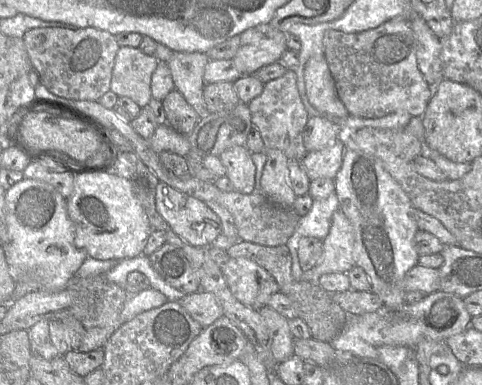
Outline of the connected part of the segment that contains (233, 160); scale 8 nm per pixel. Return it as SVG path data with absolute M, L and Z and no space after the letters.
M234 146L219 156L234 191L251 194L254 190L255 165L246 146Z

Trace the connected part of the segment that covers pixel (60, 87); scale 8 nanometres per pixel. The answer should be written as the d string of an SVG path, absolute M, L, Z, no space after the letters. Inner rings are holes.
M37 27L26 30L22 39L39 82L52 94L71 100L98 101L110 90L115 56L120 47L113 34L93 27Z

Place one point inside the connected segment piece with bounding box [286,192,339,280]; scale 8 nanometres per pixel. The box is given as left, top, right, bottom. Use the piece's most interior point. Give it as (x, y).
(316, 223)

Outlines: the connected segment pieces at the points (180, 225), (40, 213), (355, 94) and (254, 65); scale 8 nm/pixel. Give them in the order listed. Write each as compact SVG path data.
M164 182L156 186L155 205L171 230L194 247L212 245L221 233L220 220L206 203Z
M23 178L6 190L5 221L8 243L3 251L14 282L27 274L39 282L41 290L65 289L87 258L86 252L74 244L76 230L67 213L66 198L43 181Z
M394 17L374 29L362 31L359 33L344 33L342 31L331 29L324 33L323 46L324 56L329 66L331 75L334 79L338 97L350 115L360 118L380 118L398 110L407 111L411 117L419 117L423 115L425 108L433 95L433 89L435 87L430 87L430 85L428 85L418 67L416 60L416 40L408 19Z
M270 23L249 28L239 36L240 45L232 60L241 75L253 75L261 67L278 62L288 49L287 33Z

